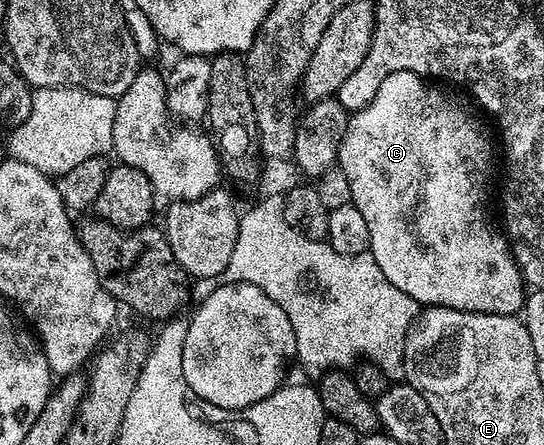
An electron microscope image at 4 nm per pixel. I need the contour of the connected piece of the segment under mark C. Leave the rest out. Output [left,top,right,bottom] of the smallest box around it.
[337,72,525,316]

